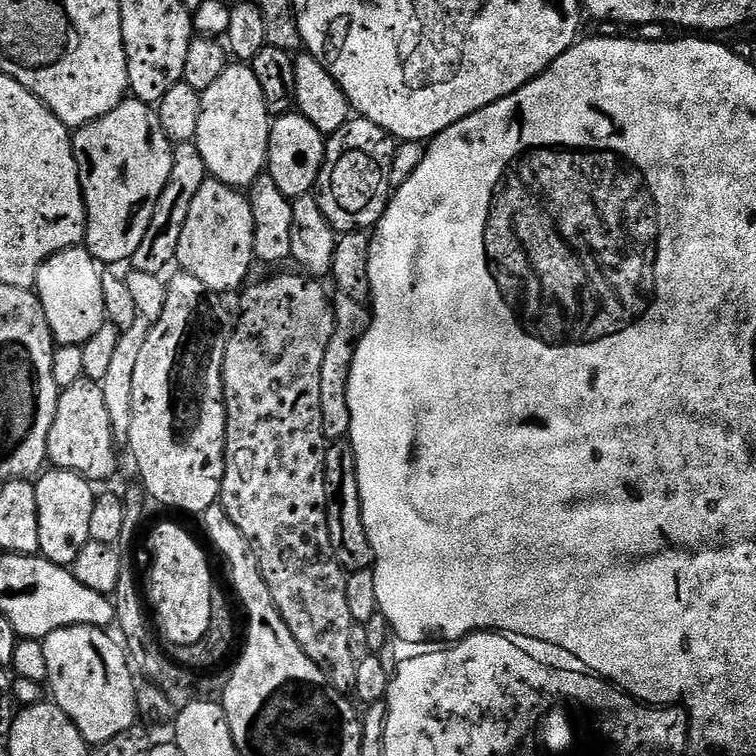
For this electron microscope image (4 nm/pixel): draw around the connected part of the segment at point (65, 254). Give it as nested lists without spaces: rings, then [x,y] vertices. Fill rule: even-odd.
[[[77,246],[54,254],[38,270],[34,291],[40,299],[46,322],[52,331],[53,341],[57,345],[84,345],[94,338],[106,322],[102,282],[104,277],[98,267],[98,261],[90,255],[87,248]]]

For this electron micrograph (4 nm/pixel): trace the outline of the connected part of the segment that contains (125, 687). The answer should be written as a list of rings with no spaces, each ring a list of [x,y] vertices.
[[[75,624],[54,630],[45,636],[42,643],[46,650],[47,687],[54,703],[69,716],[78,726],[82,738],[90,746],[108,742],[122,730],[130,730],[137,723],[136,693],[138,683],[132,677],[133,665],[130,663],[127,651],[119,643],[108,637],[109,633],[102,628],[92,628],[89,624]]]

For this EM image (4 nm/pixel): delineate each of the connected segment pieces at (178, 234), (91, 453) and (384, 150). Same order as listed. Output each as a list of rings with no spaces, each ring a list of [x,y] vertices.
[[[195,142],[177,144],[172,149],[173,165],[170,178],[154,206],[154,214],[150,218],[150,226],[146,226],[146,234],[142,238],[138,250],[134,250],[130,264],[137,272],[163,273],[163,268],[176,259],[178,238],[182,238],[182,226],[186,226],[186,214],[190,214],[190,202],[194,202],[194,194],[204,185],[208,176],[206,166],[202,162],[202,154],[198,154]]]
[[[81,378],[78,382],[74,382],[74,386],[63,389],[58,398],[54,424],[50,426],[47,463],[53,469],[64,468],[68,472],[79,472],[81,476],[91,477],[93,481],[99,482],[99,480],[108,480],[115,474],[116,448],[118,448],[118,441],[112,433],[110,414],[106,411],[106,398],[102,398],[99,383]]]
[[[350,118],[341,128],[327,137],[324,146],[322,170],[316,179],[314,195],[326,222],[340,234],[356,234],[359,228],[375,229],[377,222],[388,209],[390,199],[390,166],[394,151],[393,137],[385,132],[380,124],[370,122],[366,118]]]

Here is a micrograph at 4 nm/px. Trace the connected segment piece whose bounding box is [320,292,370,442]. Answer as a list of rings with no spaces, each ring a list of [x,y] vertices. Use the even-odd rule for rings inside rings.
[[[341,292],[333,295],[335,310],[335,330],[323,354],[321,375],[322,430],[325,441],[338,442],[351,433],[350,410],[348,402],[349,370],[352,369],[356,343],[368,328],[370,319],[367,307]]]

